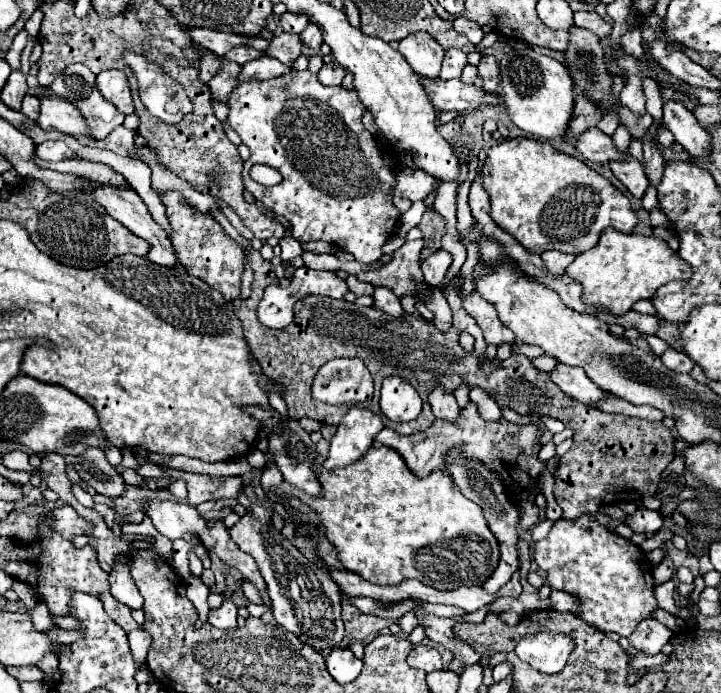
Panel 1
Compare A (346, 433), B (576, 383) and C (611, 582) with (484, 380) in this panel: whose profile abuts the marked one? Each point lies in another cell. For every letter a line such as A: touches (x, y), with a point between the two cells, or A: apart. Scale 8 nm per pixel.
A: touches (373, 411)
B: touches (567, 394)
C: touches (578, 517)

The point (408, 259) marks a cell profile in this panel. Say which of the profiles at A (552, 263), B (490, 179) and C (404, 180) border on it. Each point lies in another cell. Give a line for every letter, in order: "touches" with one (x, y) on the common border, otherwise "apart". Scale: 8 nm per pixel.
A: apart
B: apart
C: apart

